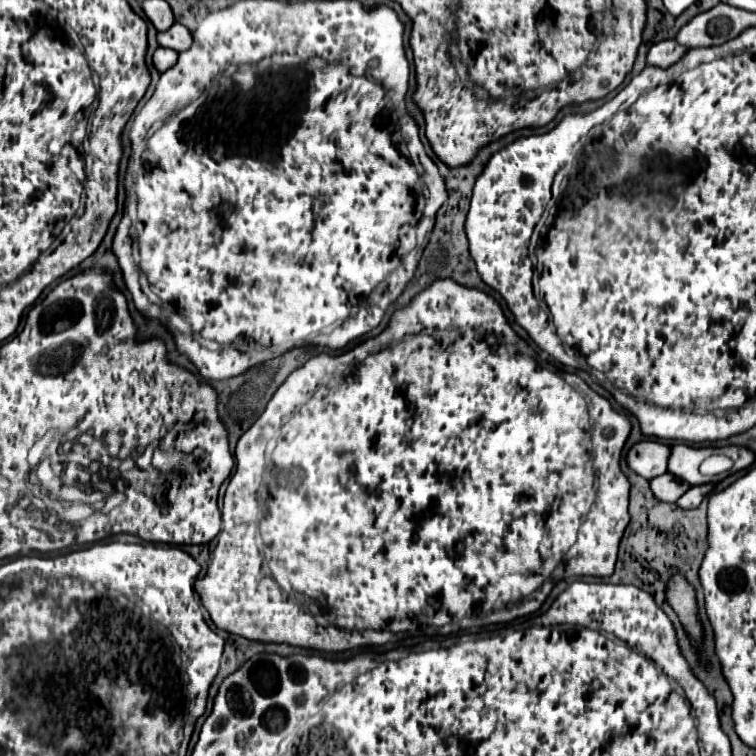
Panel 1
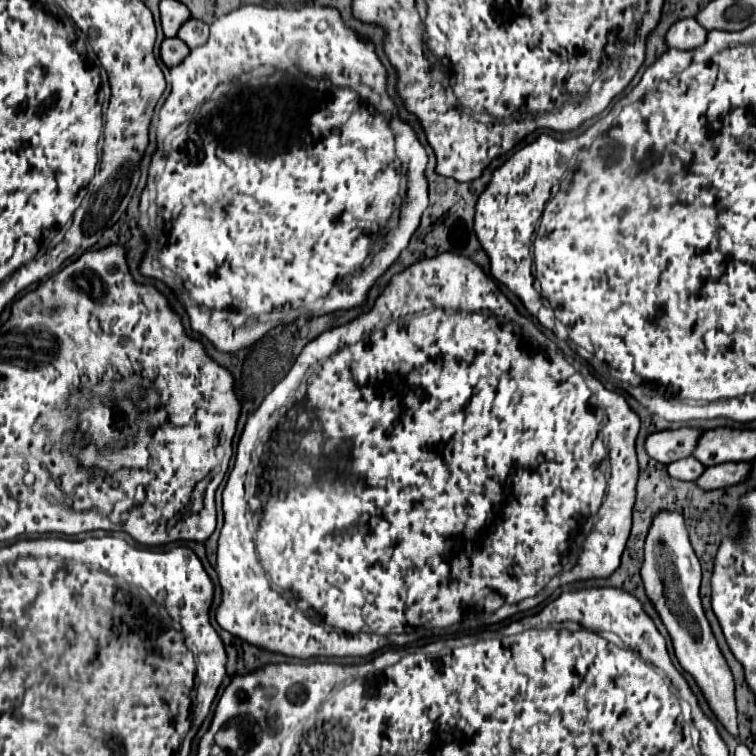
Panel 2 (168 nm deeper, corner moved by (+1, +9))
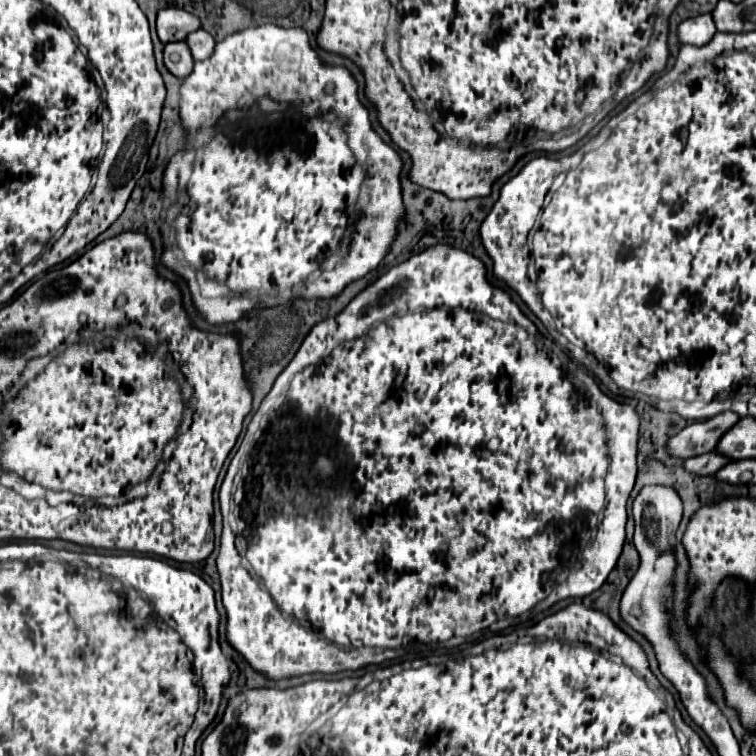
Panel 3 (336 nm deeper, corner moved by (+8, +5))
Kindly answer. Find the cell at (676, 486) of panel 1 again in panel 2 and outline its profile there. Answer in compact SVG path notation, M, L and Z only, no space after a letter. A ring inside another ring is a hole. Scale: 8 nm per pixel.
M688 456L684 460L676 460L676 462L668 464L666 470L668 470L670 478L684 480L684 482L692 482L692 480L696 480L704 472L704 466L696 458Z

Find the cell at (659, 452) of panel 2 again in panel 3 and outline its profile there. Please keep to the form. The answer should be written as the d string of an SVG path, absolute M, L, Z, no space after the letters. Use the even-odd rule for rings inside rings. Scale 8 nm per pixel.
M725 412L725 414L717 414L709 420L689 424L687 428L683 428L677 436L673 436L669 440L667 450L669 450L669 454L683 458L683 460L693 458L697 454L713 452L717 448L717 442L721 440L721 434L725 434L725 430L733 428L737 422L739 422L737 414Z

